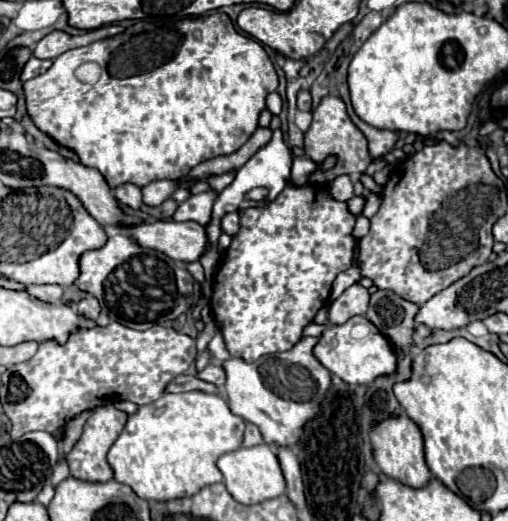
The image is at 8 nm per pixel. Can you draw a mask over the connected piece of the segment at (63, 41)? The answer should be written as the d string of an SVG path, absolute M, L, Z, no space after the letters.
M105 25L105 27L93 29L93 31L87 31L83 35L69 35L65 31L51 31L49 35L45 35L37 43L33 55L39 57L39 59L55 59L55 57L59 57L61 53L65 53L69 49L83 47L83 45L89 45L93 41L99 41L99 39L117 35L119 31L121 31L119 25Z

